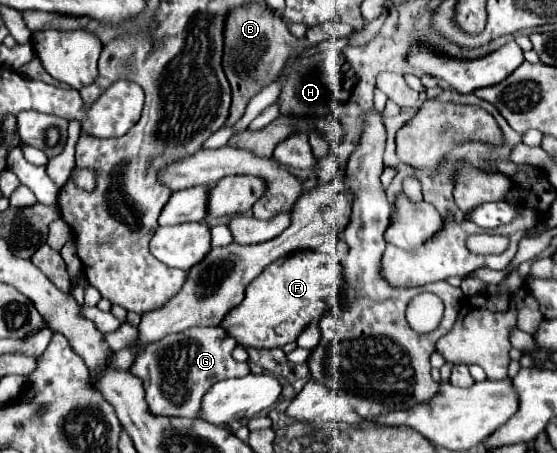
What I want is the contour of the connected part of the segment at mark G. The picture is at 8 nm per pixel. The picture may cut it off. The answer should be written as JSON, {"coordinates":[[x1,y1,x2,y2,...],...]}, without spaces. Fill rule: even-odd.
{"coordinates":[[192,327,152,343,144,351,144,355,136,359,130,373,144,385,150,413,164,417,198,419,202,397,214,383,228,377,246,377,250,373,248,363,234,361,234,347,234,337,222,327]]}

